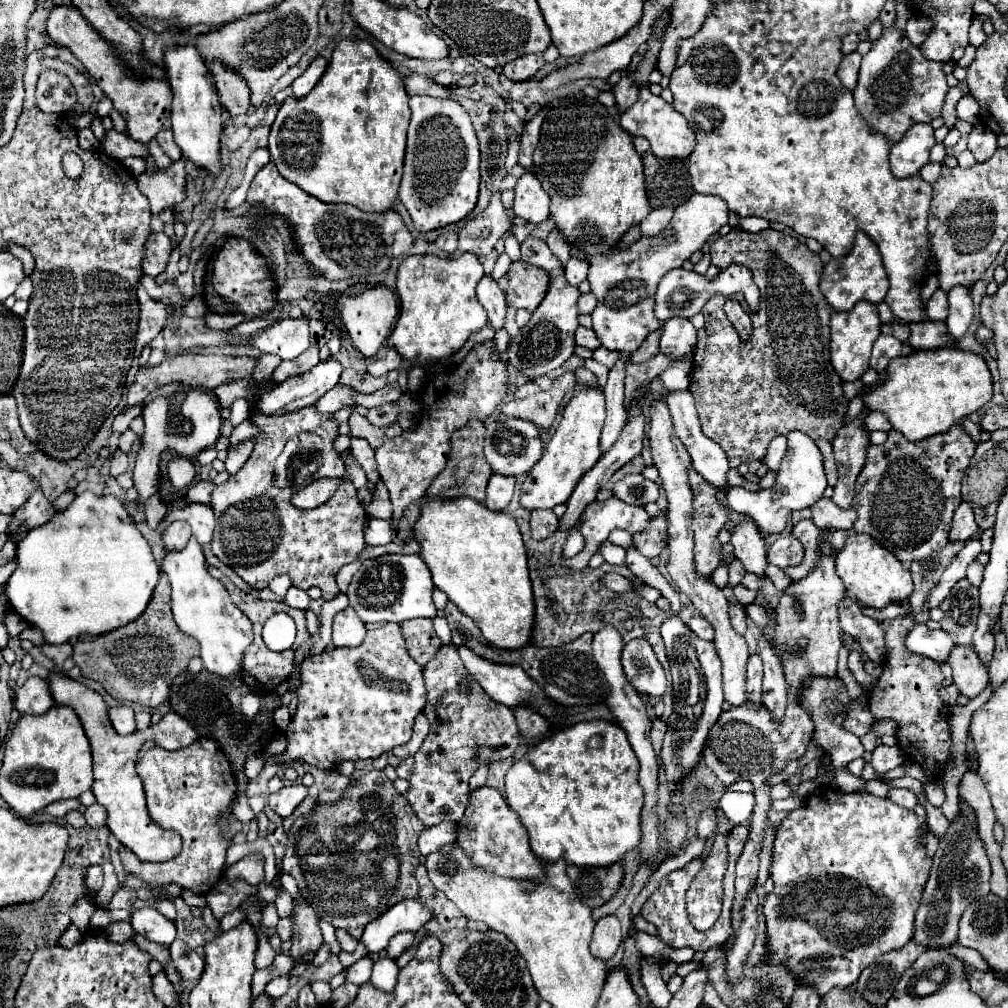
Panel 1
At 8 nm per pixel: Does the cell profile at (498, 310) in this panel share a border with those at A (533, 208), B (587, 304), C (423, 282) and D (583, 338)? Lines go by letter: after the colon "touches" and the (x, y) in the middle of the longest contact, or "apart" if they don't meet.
A: apart
B: apart
C: touches (479, 301)
D: apart

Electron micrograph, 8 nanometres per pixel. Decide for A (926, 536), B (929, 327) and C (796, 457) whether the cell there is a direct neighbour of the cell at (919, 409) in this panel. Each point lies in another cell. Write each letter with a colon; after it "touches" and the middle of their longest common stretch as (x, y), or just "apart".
A: touches (924, 437)
B: touches (935, 347)
C: apart

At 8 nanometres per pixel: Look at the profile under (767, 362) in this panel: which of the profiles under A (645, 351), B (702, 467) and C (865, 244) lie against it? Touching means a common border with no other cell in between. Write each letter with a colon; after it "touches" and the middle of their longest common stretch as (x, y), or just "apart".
A: apart
B: touches (703, 432)
C: touches (821, 290)

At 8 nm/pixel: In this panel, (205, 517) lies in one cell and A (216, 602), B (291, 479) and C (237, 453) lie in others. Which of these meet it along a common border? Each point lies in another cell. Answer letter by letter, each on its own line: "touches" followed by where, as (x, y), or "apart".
A: touches (197, 540)
B: touches (214, 524)
C: apart

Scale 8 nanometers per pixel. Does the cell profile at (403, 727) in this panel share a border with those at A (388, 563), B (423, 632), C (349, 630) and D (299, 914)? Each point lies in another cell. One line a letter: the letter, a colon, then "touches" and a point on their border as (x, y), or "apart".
A: touches (392, 622)
B: touches (407, 649)
C: touches (352, 646)
D: apart

